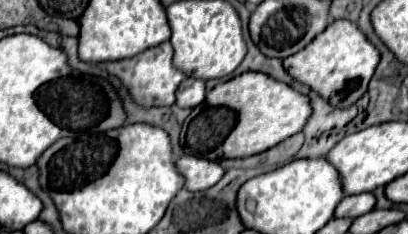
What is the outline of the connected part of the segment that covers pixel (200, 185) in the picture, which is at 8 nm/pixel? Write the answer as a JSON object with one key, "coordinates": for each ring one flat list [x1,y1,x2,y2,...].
{"coordinates":[[180,157,174,161,178,173,184,177,184,189,188,191,202,191,212,187,224,175,224,169,216,161,198,159,198,157]]}

